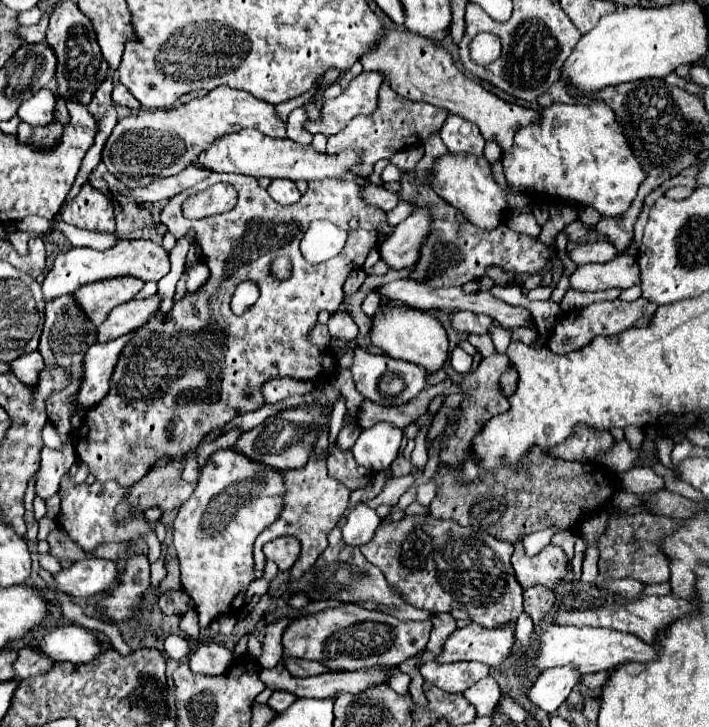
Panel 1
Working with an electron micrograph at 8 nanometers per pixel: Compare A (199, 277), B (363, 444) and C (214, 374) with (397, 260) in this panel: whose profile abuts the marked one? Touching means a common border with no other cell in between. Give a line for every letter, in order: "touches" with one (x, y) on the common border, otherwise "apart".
A: apart
B: apart
C: touches (385, 238)

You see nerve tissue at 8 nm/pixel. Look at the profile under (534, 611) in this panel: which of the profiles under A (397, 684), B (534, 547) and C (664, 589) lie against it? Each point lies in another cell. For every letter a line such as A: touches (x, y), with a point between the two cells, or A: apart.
A: apart
B: apart
C: apart

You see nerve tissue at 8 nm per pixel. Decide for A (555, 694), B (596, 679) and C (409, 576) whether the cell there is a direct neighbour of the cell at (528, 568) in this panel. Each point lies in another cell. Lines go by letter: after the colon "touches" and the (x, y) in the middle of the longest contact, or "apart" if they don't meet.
A: apart
B: apart
C: touches (513, 569)

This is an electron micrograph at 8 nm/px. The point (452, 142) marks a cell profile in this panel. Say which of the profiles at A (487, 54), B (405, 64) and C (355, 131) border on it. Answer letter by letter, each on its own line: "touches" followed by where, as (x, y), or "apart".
A: apart
B: touches (471, 124)
C: touches (444, 122)

